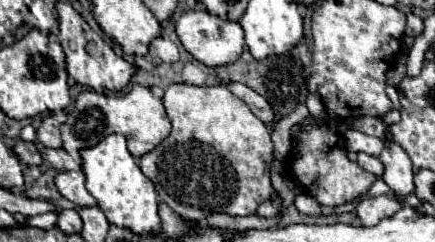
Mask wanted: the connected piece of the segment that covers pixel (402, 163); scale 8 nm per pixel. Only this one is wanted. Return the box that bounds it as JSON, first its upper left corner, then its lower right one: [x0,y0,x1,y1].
[379,133,413,201]

